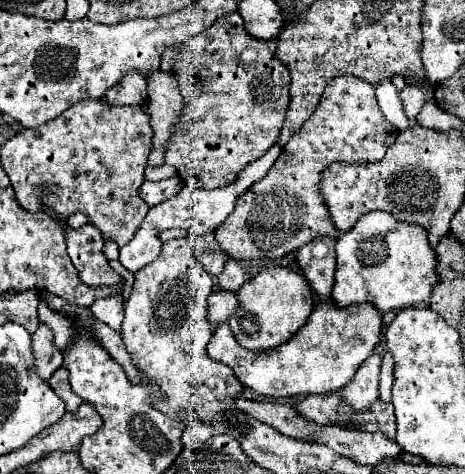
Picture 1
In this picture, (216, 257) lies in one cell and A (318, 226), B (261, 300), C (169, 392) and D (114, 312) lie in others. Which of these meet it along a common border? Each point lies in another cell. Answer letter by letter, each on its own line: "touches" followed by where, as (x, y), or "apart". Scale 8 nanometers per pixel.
A: touches (219, 245)
B: apart
C: touches (198, 261)
D: apart

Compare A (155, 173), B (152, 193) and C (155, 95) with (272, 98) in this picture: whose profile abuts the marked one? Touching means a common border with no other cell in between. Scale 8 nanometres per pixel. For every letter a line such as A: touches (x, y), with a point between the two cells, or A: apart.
A: touches (172, 167)
B: touches (180, 176)
C: touches (180, 115)

